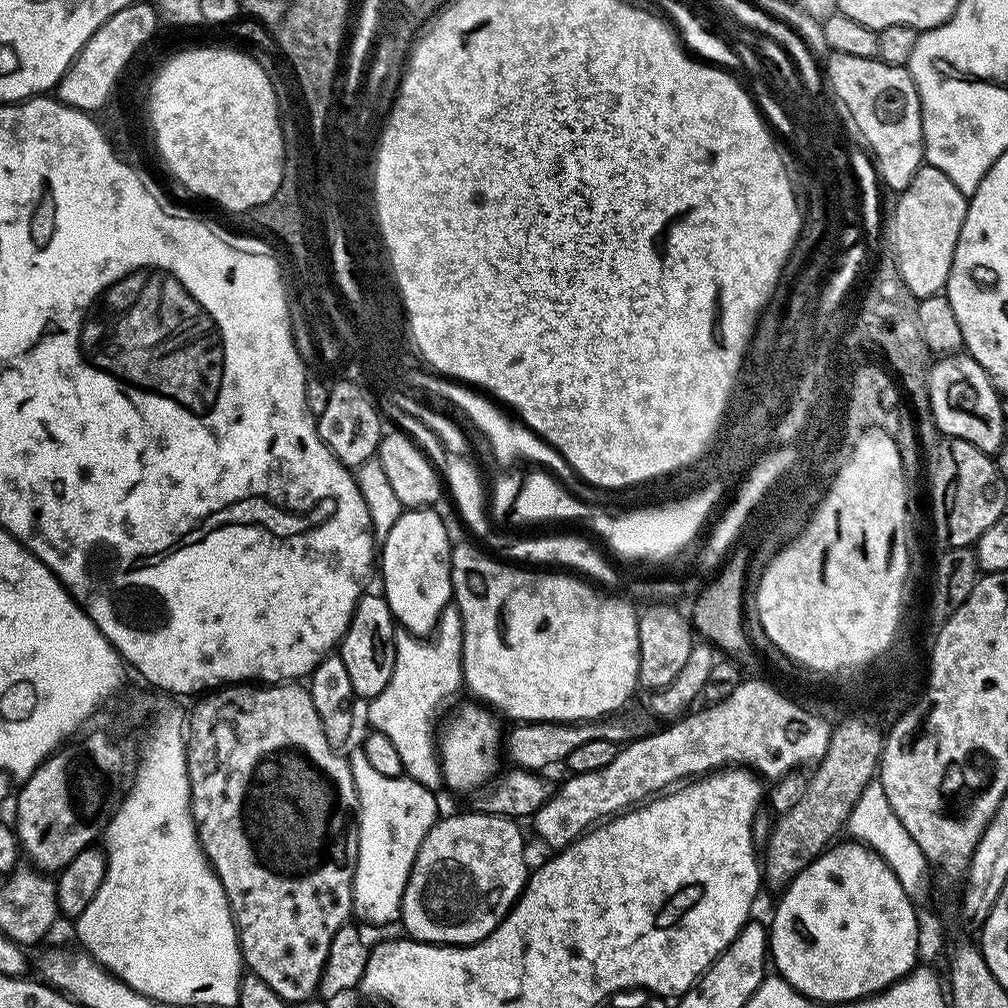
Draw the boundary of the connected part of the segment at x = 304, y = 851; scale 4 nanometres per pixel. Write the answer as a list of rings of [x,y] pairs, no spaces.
[[[285,682],[282,684],[270,684],[267,686],[253,686],[251,683],[233,684],[231,686],[221,686],[215,690],[209,691],[207,694],[201,695],[195,701],[196,705],[192,708],[188,720],[186,716],[186,762],[188,763],[188,781],[190,782],[190,806],[192,807],[192,821],[196,827],[196,836],[200,840],[200,845],[204,851],[204,856],[208,863],[212,865],[212,869],[216,872],[216,877],[222,882],[224,893],[228,899],[228,905],[232,911],[232,921],[236,923],[236,936],[240,939],[240,954],[243,963],[246,965],[247,971],[253,976],[262,978],[262,982],[266,982],[266,986],[270,986],[270,990],[274,990],[274,994],[278,994],[278,998],[282,998],[285,1005],[294,1006],[303,1000],[313,999],[317,995],[318,989],[324,978],[324,963],[326,962],[326,954],[330,954],[330,942],[334,938],[334,934],[342,925],[349,923],[352,911],[352,879],[354,878],[354,870],[356,869],[356,859],[358,858],[358,834],[356,833],[356,825],[358,823],[358,794],[354,786],[354,774],[352,767],[348,764],[348,756],[343,751],[337,750],[334,745],[326,738],[326,734],[322,730],[322,718],[318,718],[318,710],[314,710],[314,698],[310,698],[307,687],[300,682]]]

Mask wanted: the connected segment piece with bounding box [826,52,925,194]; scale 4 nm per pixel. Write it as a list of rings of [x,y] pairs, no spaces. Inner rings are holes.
[[[832,52],[826,68],[827,86],[832,93],[840,92],[852,109],[851,115],[872,141],[867,148],[880,163],[876,165],[880,184],[892,194],[899,194],[925,163],[924,131],[920,113],[920,95],[907,67],[890,66],[879,58],[854,58],[854,54]]]

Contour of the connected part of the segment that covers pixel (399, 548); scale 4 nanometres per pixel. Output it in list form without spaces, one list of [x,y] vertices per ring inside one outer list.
[[[431,507],[427,508],[410,508],[404,511],[398,518],[398,522],[394,522],[394,527],[391,528],[390,534],[386,534],[386,538],[382,542],[382,547],[378,552],[378,572],[384,575],[384,589],[382,595],[384,601],[390,606],[392,616],[396,620],[397,625],[403,631],[412,633],[416,638],[428,638],[436,631],[436,623],[440,621],[440,615],[446,605],[453,603],[454,597],[452,594],[452,549],[454,547],[454,540],[448,537],[448,528],[444,525],[444,520],[438,513],[432,512]]]

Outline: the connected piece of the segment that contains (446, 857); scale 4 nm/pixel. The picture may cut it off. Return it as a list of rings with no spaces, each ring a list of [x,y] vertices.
[[[464,810],[457,816],[448,816],[445,820],[444,817],[437,819],[414,858],[404,900],[400,903],[402,925],[408,931],[405,933],[411,939],[441,946],[477,944],[487,938],[519,900],[528,882],[530,867],[524,861],[524,836],[519,826],[515,819],[471,810]]]

